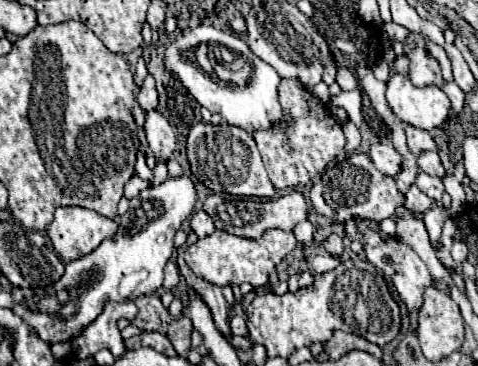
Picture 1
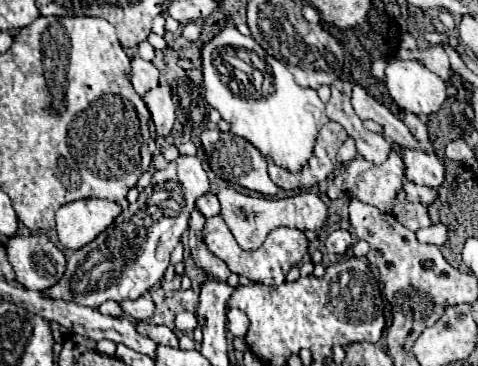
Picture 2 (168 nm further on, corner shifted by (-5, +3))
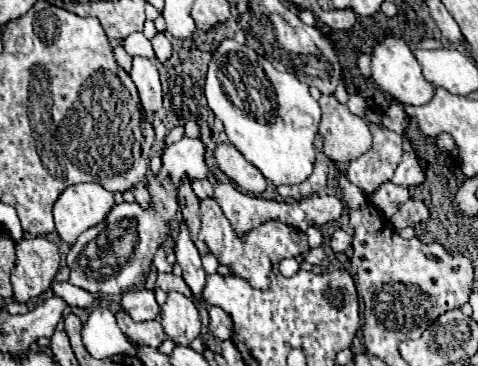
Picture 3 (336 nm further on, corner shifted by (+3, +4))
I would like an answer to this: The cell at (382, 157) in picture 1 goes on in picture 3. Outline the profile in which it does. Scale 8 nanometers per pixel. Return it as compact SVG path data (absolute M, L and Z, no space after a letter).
M322 96L322 122L320 134L324 136L324 154L338 162L348 164L372 148L372 134L368 122L350 114L346 104L340 104L336 96Z

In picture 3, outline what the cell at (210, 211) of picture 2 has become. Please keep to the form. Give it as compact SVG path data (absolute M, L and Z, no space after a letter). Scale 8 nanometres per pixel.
M208 178L206 180L194 180L192 182L192 190L194 190L194 194L200 200L206 200L206 198L212 198L214 196L214 186L212 186L212 182Z

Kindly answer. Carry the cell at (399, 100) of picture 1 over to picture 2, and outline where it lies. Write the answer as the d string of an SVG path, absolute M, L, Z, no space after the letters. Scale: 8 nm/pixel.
M390 59L384 85L398 107L416 115L430 115L446 101L444 81L418 61Z

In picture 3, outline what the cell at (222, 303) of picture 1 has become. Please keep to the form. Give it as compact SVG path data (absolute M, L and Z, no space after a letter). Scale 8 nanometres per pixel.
M184 180L184 184L180 186L178 196L180 196L180 212L182 212L182 218L184 218L186 226L188 226L188 232L190 232L190 238L192 238L194 246L198 248L198 252L202 256L210 254L208 246L202 240L198 240L198 230L200 230L200 200L192 192L188 180Z

